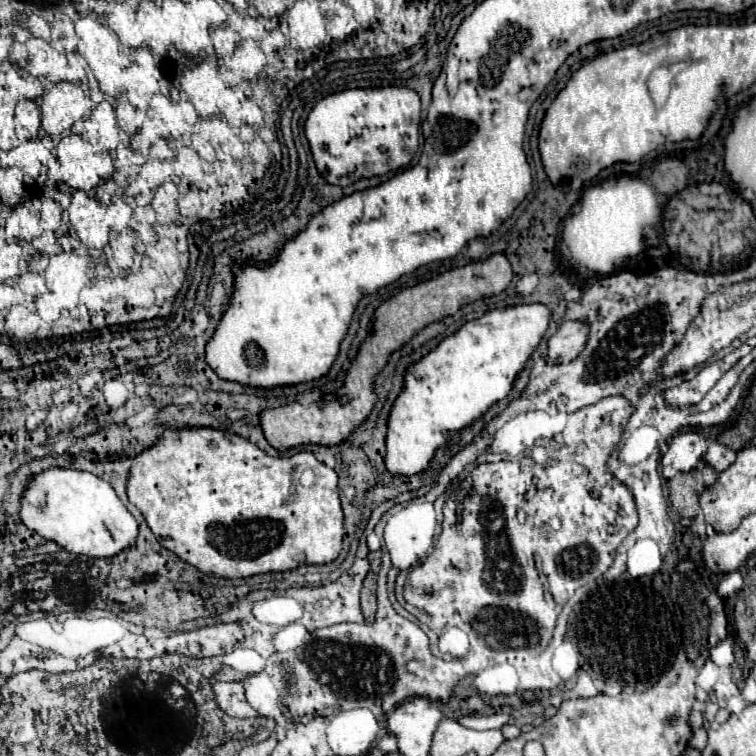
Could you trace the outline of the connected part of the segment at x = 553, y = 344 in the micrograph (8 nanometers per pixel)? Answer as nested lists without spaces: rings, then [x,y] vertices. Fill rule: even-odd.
[[[563,321],[557,333],[549,339],[549,361],[569,363],[585,347],[589,335],[589,325],[585,321]]]

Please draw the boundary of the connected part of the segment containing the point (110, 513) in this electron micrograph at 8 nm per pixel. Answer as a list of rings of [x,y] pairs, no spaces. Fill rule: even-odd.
[[[59,467],[43,471],[41,475],[35,475],[31,479],[21,501],[21,521],[29,529],[39,533],[43,539],[55,541],[59,547],[67,549],[69,553],[87,555],[87,557],[113,557],[123,549],[133,547],[139,533],[139,525],[135,517],[127,511],[127,507],[121,503],[121,499],[115,495],[113,487],[107,481],[87,471],[59,469]]]

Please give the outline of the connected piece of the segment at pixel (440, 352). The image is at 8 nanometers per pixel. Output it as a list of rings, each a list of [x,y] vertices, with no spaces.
[[[541,303],[495,309],[465,323],[455,335],[443,339],[429,355],[411,365],[387,423],[387,471],[405,477],[425,471],[435,451],[453,433],[469,427],[491,405],[505,399],[541,343],[549,321],[551,311]]]

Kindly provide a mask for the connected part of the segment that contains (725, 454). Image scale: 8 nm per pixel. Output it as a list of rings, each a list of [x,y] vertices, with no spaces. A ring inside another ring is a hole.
[[[711,443],[709,445],[709,451],[705,455],[705,461],[717,471],[725,471],[733,461],[735,461],[735,451],[731,451],[729,447],[721,445],[721,443]]]

